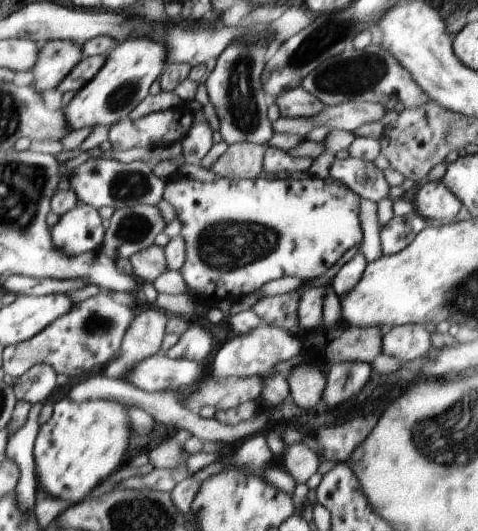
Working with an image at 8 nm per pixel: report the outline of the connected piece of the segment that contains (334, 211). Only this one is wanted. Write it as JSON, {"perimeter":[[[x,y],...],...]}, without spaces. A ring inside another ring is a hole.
{"perimeter":[[[175,172],[165,179],[162,199],[172,205],[175,216],[180,221],[179,236],[184,241],[185,256],[184,263],[182,263],[179,271],[182,279],[184,279],[184,283],[186,283],[186,287],[192,289],[191,294],[196,298],[197,302],[200,302],[201,299],[216,299],[216,301],[220,301],[220,299],[228,300],[228,297],[242,297],[242,295],[258,291],[265,283],[272,282],[280,277],[298,277],[300,281],[306,282],[316,279],[316,277],[324,275],[342,257],[344,251],[348,251],[352,245],[358,245],[360,239],[362,239],[362,231],[360,231],[360,223],[358,223],[358,203],[360,203],[360,197],[354,191],[329,176],[326,176],[325,179],[305,174],[290,175],[284,179],[268,179],[256,176],[252,179],[232,179],[232,181],[222,177],[214,177],[212,182],[200,182],[199,180],[189,179],[181,175],[178,176]]]}

